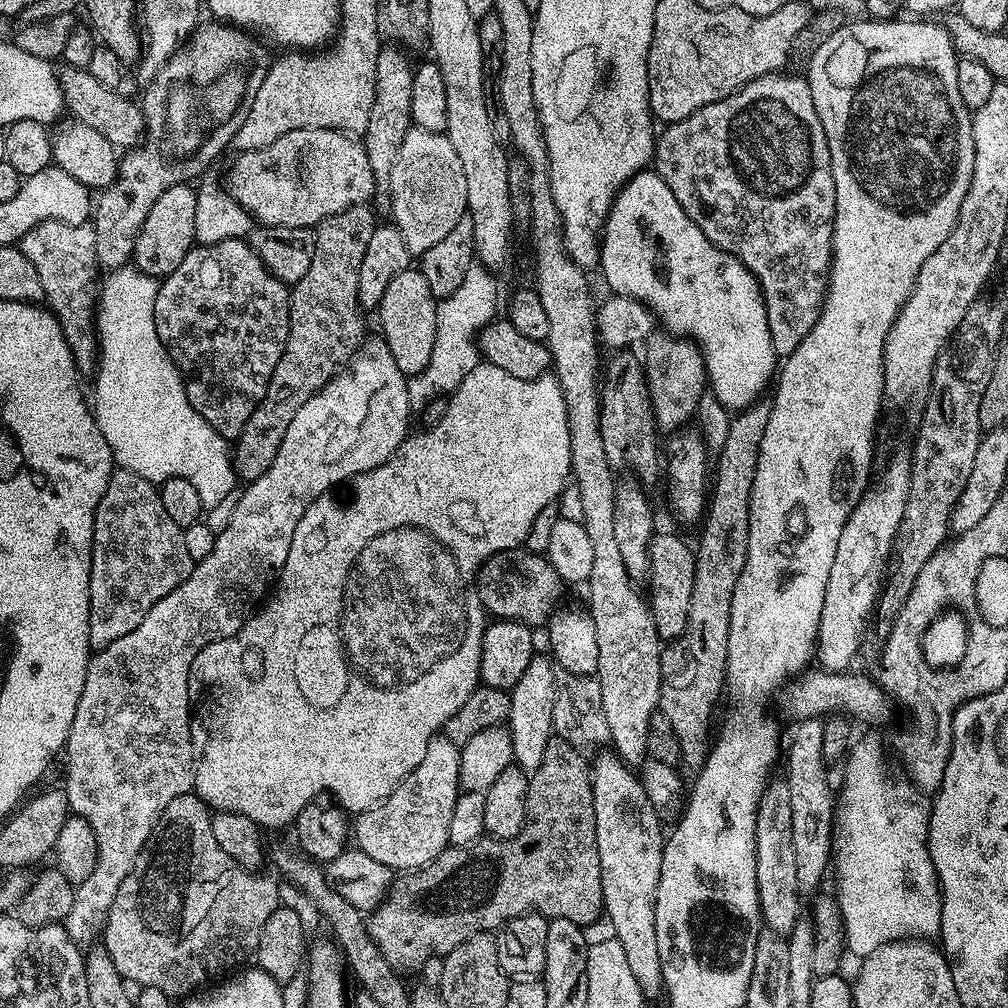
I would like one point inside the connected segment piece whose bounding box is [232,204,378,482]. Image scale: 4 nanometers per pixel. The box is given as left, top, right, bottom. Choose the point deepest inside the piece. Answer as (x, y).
(325, 330)

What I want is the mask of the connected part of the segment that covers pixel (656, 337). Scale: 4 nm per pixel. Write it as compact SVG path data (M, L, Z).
M667 330L653 331L642 344L642 363L648 393L652 399L652 413L661 433L676 434L688 419L696 416L700 399L709 387L708 371L704 365L704 353L694 340L673 336Z

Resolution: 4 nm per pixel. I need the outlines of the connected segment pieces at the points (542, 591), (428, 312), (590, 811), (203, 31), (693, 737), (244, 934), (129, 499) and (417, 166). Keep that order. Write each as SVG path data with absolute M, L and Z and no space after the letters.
M518 547L490 557L478 570L476 589L489 617L499 618L504 622L544 626L547 625L552 613L557 611L561 603L560 595L566 591L566 585L554 570L547 555Z
M409 266L402 274L390 278L390 286L386 286L386 294L382 294L382 302L378 309L380 315L379 335L390 346L390 354L394 354L394 363L398 370L407 377L418 375L426 370L434 349L437 299L432 295L426 278L415 267Z
M552 738L546 746L544 761L537 766L536 770L531 773L528 781L528 813L526 814L526 822L522 826L522 830L514 838L509 840L493 840L491 838L481 838L474 841L470 846L462 846L461 848L447 847L442 854L438 854L438 858L434 858L434 862L430 862L424 868L418 868L409 871L401 878L393 879L392 887L384 900L367 913L366 925L369 936L373 939L374 945L378 946L378 950L382 952L382 956L386 958L390 966L400 974L418 970L426 958L434 958L435 956L445 957L450 954L450 950L454 950L454 946L458 946L468 936L473 936L475 932L491 932L503 928L507 920L512 920L515 916L521 916L527 912L538 912L541 916L546 916L557 920L558 918L566 918L570 922L585 926L595 922L600 916L605 915L604 911L604 895L602 894L602 866L598 858L598 838L596 837L596 819L594 818L594 794L592 793L592 774L590 764L585 753L579 752L574 746L570 746L570 742L559 738Z
M223 22L211 23L201 23L151 77L149 84L152 85L142 99L146 139L119 157L116 181L95 197L96 263L101 269L122 268L129 263L150 206L154 206L170 186L195 181L195 176L202 175L227 150L228 144L230 148L242 122L246 122L246 114L250 114L250 106L254 106L254 94L258 94L258 86L262 86L262 78L268 73L269 49L263 43L255 44L247 31Z
M757 402L750 405L742 412L737 412L728 421L728 433L726 442L718 449L720 456L720 466L714 470L714 485L710 490L710 501L706 506L706 517L703 519L704 530L700 534L700 545L695 545L696 565L694 566L694 594L690 596L690 614L688 615L688 625L684 633L671 641L660 653L660 707L659 711L664 713L666 718L670 718L670 726L674 726L674 734L678 734L678 742L682 742L683 763L689 764L692 770L699 770L704 766L704 759L708 757L710 751L710 740L708 744L708 727L712 724L712 715L716 712L716 703L720 700L720 695L725 695L726 681L728 678L728 635L730 634L730 601L734 599L734 586L738 586L738 578L742 574L742 566L746 566L748 557L748 543L750 542L750 494L754 490L754 474L758 470L758 454L762 446L762 434L766 434L766 422L770 422L770 407L767 403Z
M195 791L174 798L174 802L162 810L162 818L158 818L150 838L142 846L134 870L130 870L126 882L118 886L114 906L108 911L102 944L108 949L114 970L124 978L134 978L141 988L154 986L170 998L184 998L203 989L207 980L215 981L239 969L245 963L243 960L255 953L266 918L282 904L279 886L270 877L260 874L243 868L218 846L210 809Z
M113 471L106 486L106 494L96 507L94 530L92 531L92 561L90 562L90 646L99 650L118 642L125 634L130 634L134 626L150 614L150 610L166 594L173 592L186 580L194 567L190 553L186 551L184 529L170 519L162 507L157 485L133 472Z
M415 126L409 130L406 138L402 138L402 150L398 150L398 159L394 161L387 193L391 219L413 258L423 256L430 246L446 238L446 234L454 230L458 218L468 211L466 173L462 171L462 161L454 146L450 146L447 135Z

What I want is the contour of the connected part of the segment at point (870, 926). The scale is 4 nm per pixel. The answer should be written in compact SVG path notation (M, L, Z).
M868 736L865 740L857 739L853 743L846 759L843 761L844 785L838 788L838 807L834 812L834 876L840 879L840 892L838 891L838 903L840 913L844 919L844 937L846 948L857 958L869 956L871 952L878 951L886 946L891 940L911 940L913 938L936 938L940 934L940 923L942 922L942 902L940 901L940 879L934 870L934 862L928 853L928 817L930 808L927 803L923 804L921 793L911 783L899 784L896 780L888 777L888 764L884 761L884 748Z

